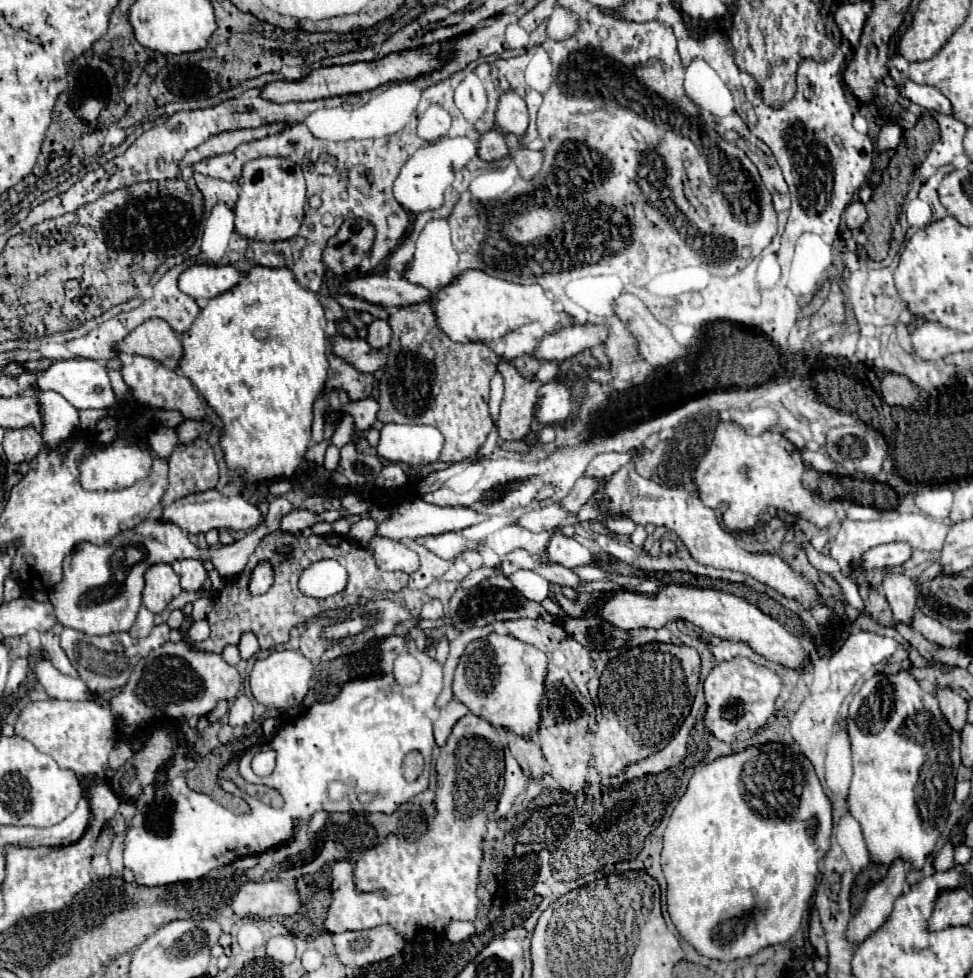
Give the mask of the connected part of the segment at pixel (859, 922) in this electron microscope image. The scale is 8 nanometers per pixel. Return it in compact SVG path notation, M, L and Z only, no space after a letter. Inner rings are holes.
M897 858L887 866L885 878L867 892L863 906L849 920L845 930L845 938L853 946L861 944L873 930L881 928L883 922L889 918L893 902L905 890L905 874L907 874L907 864L901 858Z

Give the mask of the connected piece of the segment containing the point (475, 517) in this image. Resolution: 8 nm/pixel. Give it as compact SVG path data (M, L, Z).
M417 498L417 500L409 500L409 502L399 504L387 520L377 524L377 534L387 536L391 540L415 540L415 538L423 538L429 534L457 532L457 530L463 530L467 526L481 522L483 518L485 518L483 514L479 514L471 508L441 508L441 506L427 504L423 498Z

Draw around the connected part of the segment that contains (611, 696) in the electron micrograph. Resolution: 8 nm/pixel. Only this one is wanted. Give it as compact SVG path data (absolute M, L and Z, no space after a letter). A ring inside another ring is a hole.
M649 642L631 650L631 658L629 654L615 658L601 676L601 720L595 732L593 756L595 768L603 776L617 776L625 766L665 748L689 716L699 684L701 662L691 646ZM633 656L637 664L631 664Z

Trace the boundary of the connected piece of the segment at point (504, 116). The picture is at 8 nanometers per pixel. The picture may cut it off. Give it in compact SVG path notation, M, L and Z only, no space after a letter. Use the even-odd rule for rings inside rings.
M513 90L503 92L499 98L499 104L497 104L495 118L497 118L497 124L503 132L511 132L515 136L521 136L529 124L525 100L519 94L515 94Z

